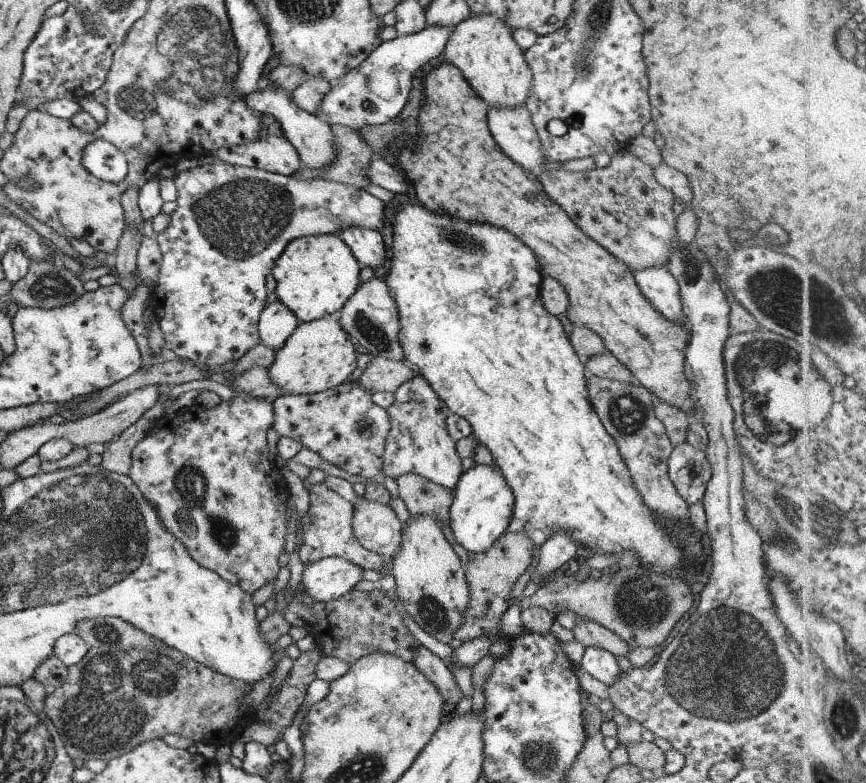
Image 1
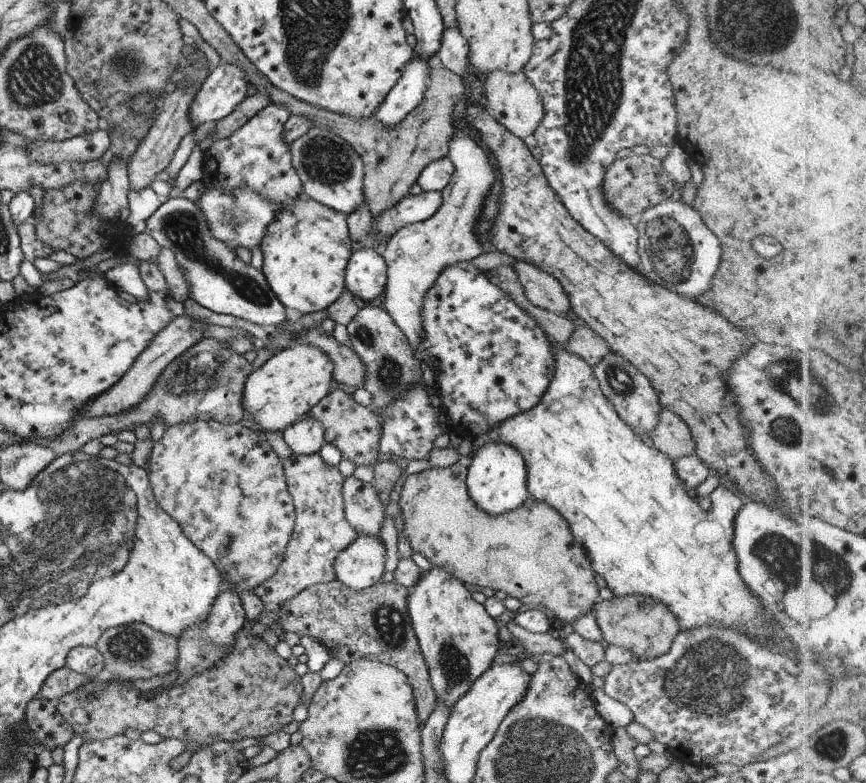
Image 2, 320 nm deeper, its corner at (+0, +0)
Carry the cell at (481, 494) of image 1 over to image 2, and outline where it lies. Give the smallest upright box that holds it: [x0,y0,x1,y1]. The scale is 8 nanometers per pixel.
[465,441,529,515]

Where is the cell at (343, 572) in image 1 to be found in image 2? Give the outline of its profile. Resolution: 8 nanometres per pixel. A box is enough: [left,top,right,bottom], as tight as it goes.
[330,533,386,590]

